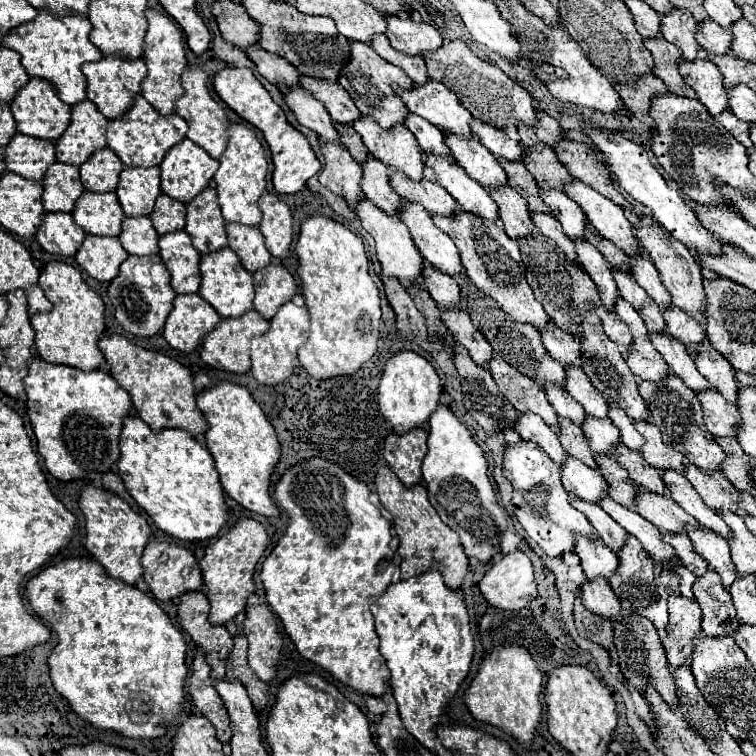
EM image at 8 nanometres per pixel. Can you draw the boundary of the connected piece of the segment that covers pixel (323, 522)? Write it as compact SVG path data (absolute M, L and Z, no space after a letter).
M319 456L301 460L287 468L275 486L277 504L289 514L285 534L265 558L261 566L261 582L269 606L281 618L285 632L297 646L299 654L321 668L329 670L339 682L363 692L379 696L387 690L389 670L379 654L379 636L375 634L371 598L391 584L395 560L391 552L391 524L369 500L369 486L339 464Z

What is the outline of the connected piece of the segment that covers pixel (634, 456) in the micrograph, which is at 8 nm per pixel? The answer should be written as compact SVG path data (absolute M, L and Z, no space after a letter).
M619 444L617 448L619 450L617 450L617 458L615 460L629 472L629 476L631 476L631 480L635 484L643 486L647 492L657 492L657 494L665 494L667 492L667 486L661 480L659 470L655 470L651 464L647 464L647 460L639 452L633 452L623 444Z

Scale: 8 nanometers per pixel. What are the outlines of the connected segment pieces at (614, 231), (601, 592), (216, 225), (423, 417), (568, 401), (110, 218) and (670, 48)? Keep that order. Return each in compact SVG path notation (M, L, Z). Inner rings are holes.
M573 180L573 184L567 184L565 194L583 208L589 222L603 238L611 240L627 256L639 254L639 244L635 242L635 226L625 218L621 206L601 196L581 180Z
M599 578L599 580L583 584L581 596L583 596L585 608L591 610L593 614L603 616L603 618L611 618L611 620L619 618L621 604L619 604L619 598L613 594L607 580Z
M207 186L199 198L187 202L185 232L191 236L193 246L199 252L213 252L227 246L225 218L221 216L215 188Z
M401 350L393 354L383 368L379 384L379 408L383 416L391 422L397 434L405 434L415 426L421 426L429 420L437 408L441 396L441 382L429 360L415 354L413 350Z
M553 384L547 386L545 390L547 390L547 398L551 400L551 406L555 408L555 412L561 418L567 418L567 420L571 420L577 426L581 426L585 422L587 414L583 410L583 406L579 406L579 402L575 402L565 390L561 390L561 388L553 386Z
M85 190L75 202L73 220L87 232L99 236L119 236L121 234L121 220L125 218L117 194L103 192L91 194Z
M651 38L643 42L647 50L651 50L655 58L655 76L661 78L671 94L677 96L687 96L687 98L697 98L697 94L683 82L683 76L679 74L679 48L665 38Z

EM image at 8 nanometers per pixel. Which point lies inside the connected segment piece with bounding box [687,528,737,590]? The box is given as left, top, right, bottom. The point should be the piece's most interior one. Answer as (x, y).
(711, 546)

